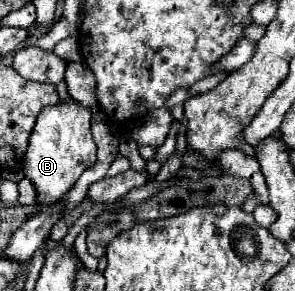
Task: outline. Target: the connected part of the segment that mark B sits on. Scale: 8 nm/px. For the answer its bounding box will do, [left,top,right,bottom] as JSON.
[24,98,96,206]

